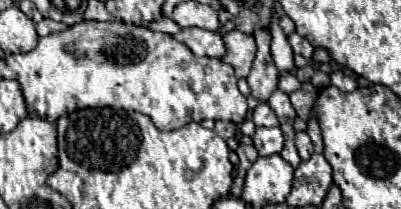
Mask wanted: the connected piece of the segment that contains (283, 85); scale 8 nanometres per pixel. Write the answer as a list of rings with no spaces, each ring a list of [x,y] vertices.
[[[283,74],[280,76],[278,88],[283,90],[285,94],[289,94],[289,92],[293,92],[293,90],[299,88],[299,80],[295,78],[295,74]]]

